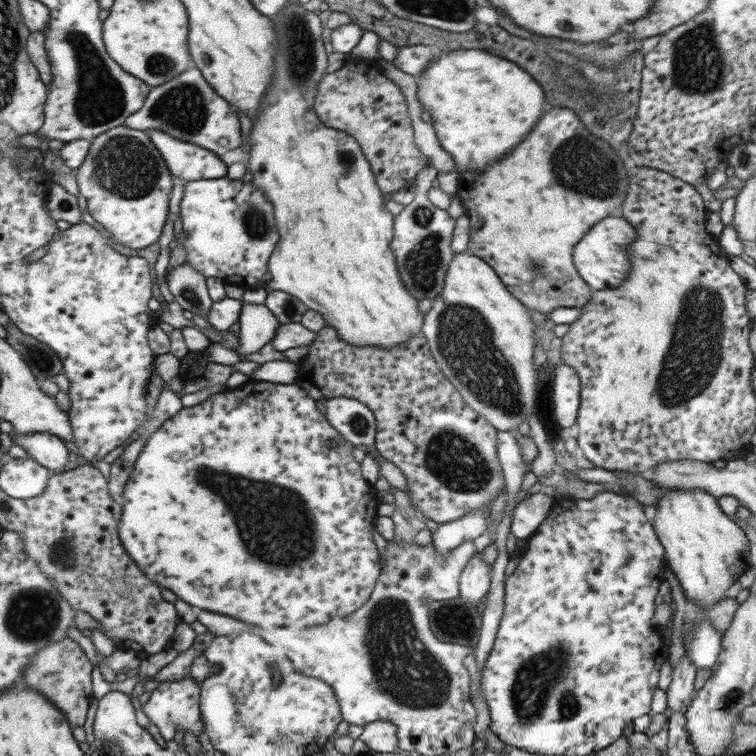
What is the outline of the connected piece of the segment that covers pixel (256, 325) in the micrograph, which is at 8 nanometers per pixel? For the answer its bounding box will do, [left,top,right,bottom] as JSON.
[234,304,280,358]

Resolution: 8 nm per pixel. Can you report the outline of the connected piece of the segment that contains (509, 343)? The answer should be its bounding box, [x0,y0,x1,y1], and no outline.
[421,252,538,432]

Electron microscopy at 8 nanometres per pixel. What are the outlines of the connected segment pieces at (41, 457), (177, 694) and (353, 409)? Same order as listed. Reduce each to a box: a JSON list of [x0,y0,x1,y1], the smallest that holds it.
[[14,433,68,474],[142,675,205,739],[322,397,382,460]]

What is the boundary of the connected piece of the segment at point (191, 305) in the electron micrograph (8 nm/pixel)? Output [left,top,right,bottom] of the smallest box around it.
[165,261,213,319]

